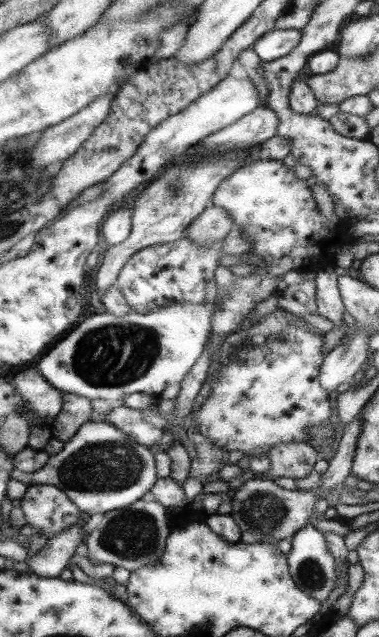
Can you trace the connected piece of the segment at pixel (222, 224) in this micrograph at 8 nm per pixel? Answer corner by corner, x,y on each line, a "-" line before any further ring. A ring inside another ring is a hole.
207,205
206,209
191,221
185,236
195,245
211,245
222,241
233,228
220,207

